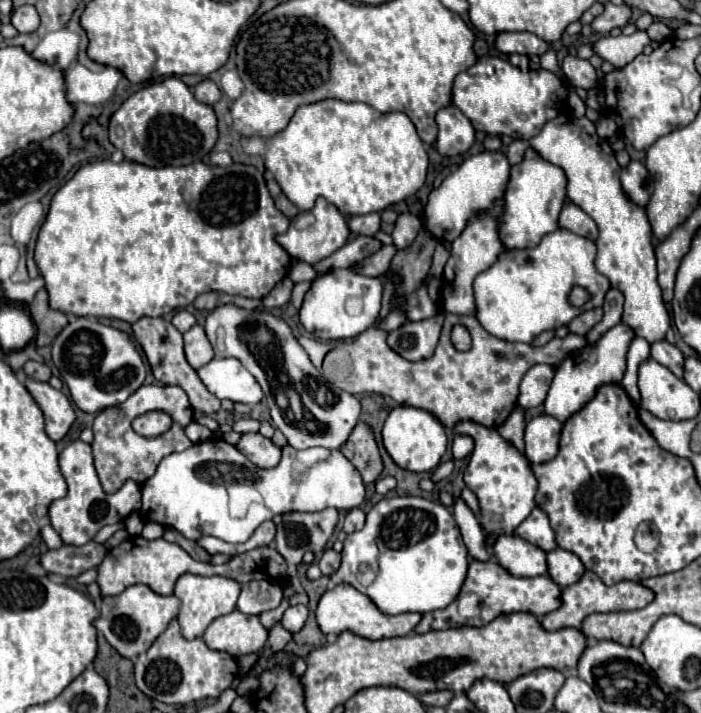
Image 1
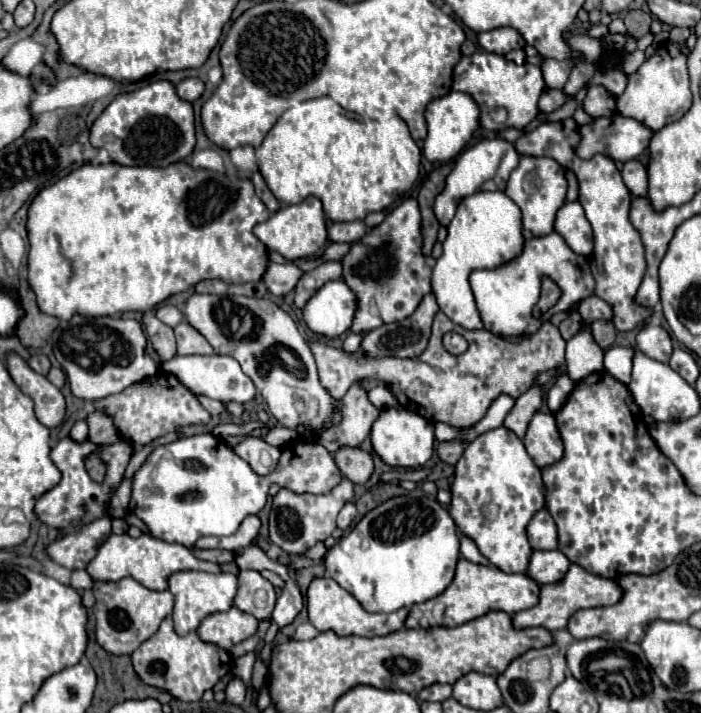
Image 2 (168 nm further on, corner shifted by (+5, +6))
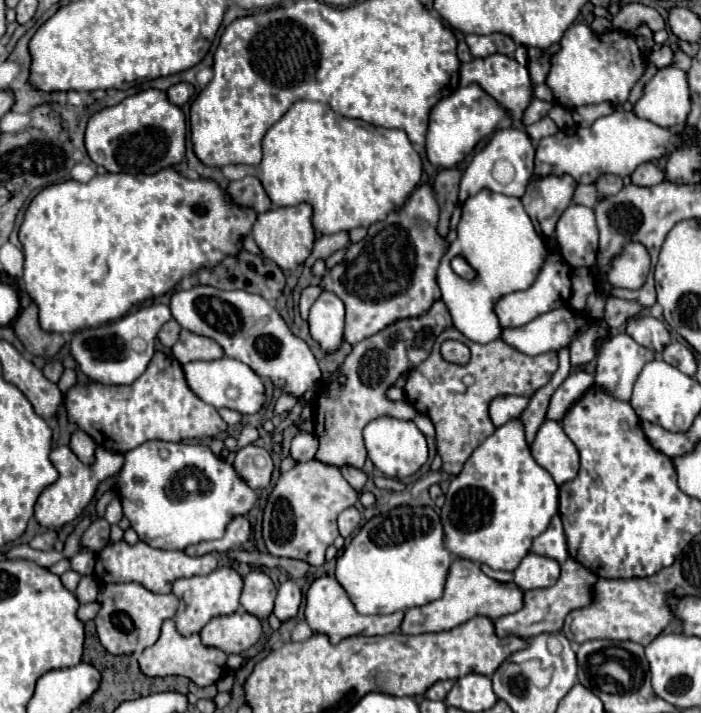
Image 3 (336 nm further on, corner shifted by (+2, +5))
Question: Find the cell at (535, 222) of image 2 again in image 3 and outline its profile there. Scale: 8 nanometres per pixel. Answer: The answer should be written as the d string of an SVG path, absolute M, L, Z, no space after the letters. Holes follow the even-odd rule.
M548 175L544 179L530 179L528 191L522 197L524 209L530 215L536 233L542 237L554 235L554 227L572 203L576 181L570 175Z

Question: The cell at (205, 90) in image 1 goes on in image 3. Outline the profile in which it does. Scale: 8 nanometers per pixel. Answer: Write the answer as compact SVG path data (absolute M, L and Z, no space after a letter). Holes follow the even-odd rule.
M178 83L178 85L172 85L172 87L166 91L168 101L174 103L174 105L178 105L178 107L184 105L184 103L188 103L190 97L192 97L192 93L194 93L194 87L192 87L190 83Z

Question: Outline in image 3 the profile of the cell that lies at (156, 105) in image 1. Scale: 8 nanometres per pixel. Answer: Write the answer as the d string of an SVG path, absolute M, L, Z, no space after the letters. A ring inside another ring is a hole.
M146 89L126 97L114 107L94 113L86 125L86 151L90 159L108 173L154 175L164 167L174 167L186 153L186 119L184 113L168 103L166 93Z

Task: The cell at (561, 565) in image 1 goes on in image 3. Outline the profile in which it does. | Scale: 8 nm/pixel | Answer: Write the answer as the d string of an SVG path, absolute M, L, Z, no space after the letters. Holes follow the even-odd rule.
M528 553L514 571L514 583L524 591L550 587L552 583L556 583L558 575L560 575L560 563L536 553Z

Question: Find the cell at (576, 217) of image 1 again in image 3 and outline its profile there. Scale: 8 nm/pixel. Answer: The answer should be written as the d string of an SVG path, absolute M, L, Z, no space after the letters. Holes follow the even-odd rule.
M572 203L556 225L556 239L570 267L592 267L598 251L598 229L592 209Z

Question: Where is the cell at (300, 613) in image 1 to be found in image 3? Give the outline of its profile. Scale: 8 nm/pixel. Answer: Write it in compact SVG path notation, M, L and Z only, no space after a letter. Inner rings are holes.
M288 579L278 589L278 597L276 597L276 603L274 603L274 615L280 621L292 619L292 617L296 617L300 603L302 603L302 591L292 579Z

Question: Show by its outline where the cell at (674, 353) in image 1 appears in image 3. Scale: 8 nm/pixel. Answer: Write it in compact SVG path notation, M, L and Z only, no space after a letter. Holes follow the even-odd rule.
M646 315L646 317L638 317L638 319L628 319L626 321L626 333L642 347L654 349L660 357L662 349L670 343L670 333L664 327L662 321Z

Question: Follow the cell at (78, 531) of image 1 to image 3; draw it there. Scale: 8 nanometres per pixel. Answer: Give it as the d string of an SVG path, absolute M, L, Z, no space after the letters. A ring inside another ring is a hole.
M56 447L52 453L50 453L50 461L52 465L56 467L56 471L60 473L58 481L48 485L38 501L36 501L36 507L34 507L34 519L44 525L44 527L62 527L66 523L72 523L76 521L84 509L88 507L88 503L94 499L94 493L98 489L98 483L116 475L124 463L124 457L120 453L112 453L104 447L98 447L96 449L96 461L92 465L84 465L72 451L70 447Z

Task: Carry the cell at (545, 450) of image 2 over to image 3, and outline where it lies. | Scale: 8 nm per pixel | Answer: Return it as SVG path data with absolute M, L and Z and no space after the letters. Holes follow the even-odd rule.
M556 421L542 423L532 443L532 457L552 475L558 485L572 481L580 469L578 449Z

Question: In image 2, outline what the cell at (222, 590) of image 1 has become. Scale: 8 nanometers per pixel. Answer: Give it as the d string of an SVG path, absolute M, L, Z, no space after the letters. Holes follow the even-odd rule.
M175 572L169 578L169 590L175 596L175 608L173 608L173 622L177 634L189 634L197 630L199 622L213 614L223 612L233 606L233 598L237 592L237 576L231 572L221 574L207 574L207 572Z

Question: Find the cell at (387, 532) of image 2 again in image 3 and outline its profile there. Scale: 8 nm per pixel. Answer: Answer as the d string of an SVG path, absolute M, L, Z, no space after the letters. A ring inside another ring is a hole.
M396 507L388 513L372 517L358 531L358 535L344 549L344 555L336 559L336 579L348 593L358 613L388 615L440 599L444 591L444 575L448 575L448 563L452 563L452 555L444 547L444 531L438 513L432 507Z

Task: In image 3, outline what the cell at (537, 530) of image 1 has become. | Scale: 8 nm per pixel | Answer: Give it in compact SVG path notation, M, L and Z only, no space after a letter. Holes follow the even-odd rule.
M558 515L552 517L548 529L538 535L532 543L532 553L536 555L544 555L550 557L558 563L564 563L568 559L568 549L566 549L566 537L564 537L564 529L562 529L562 521Z

